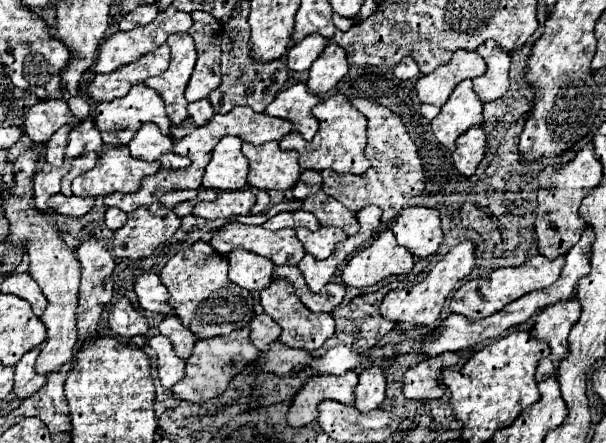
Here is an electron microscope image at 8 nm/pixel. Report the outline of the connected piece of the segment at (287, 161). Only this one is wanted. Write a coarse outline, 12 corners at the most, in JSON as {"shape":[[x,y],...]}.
{"shape":[[244,142],[250,186],[288,190],[302,172],[296,150]]}

